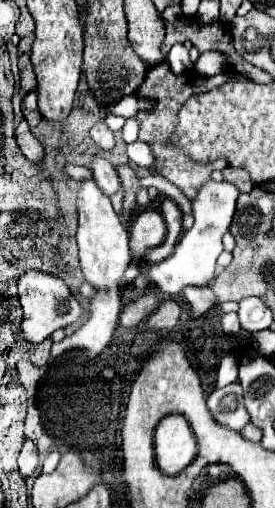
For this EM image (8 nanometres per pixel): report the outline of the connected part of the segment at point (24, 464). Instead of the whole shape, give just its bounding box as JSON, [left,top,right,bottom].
[18,439,38,477]

